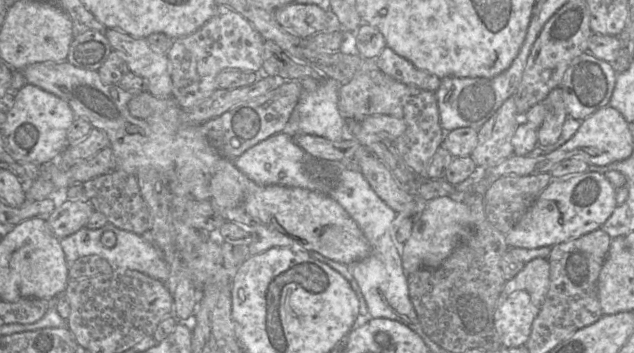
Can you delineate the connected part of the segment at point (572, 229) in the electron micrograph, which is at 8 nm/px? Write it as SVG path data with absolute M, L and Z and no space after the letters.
M588 172L553 179L514 228L505 235L506 243L509 248L535 249L577 239L606 222L617 207L615 196L616 189L601 173Z

